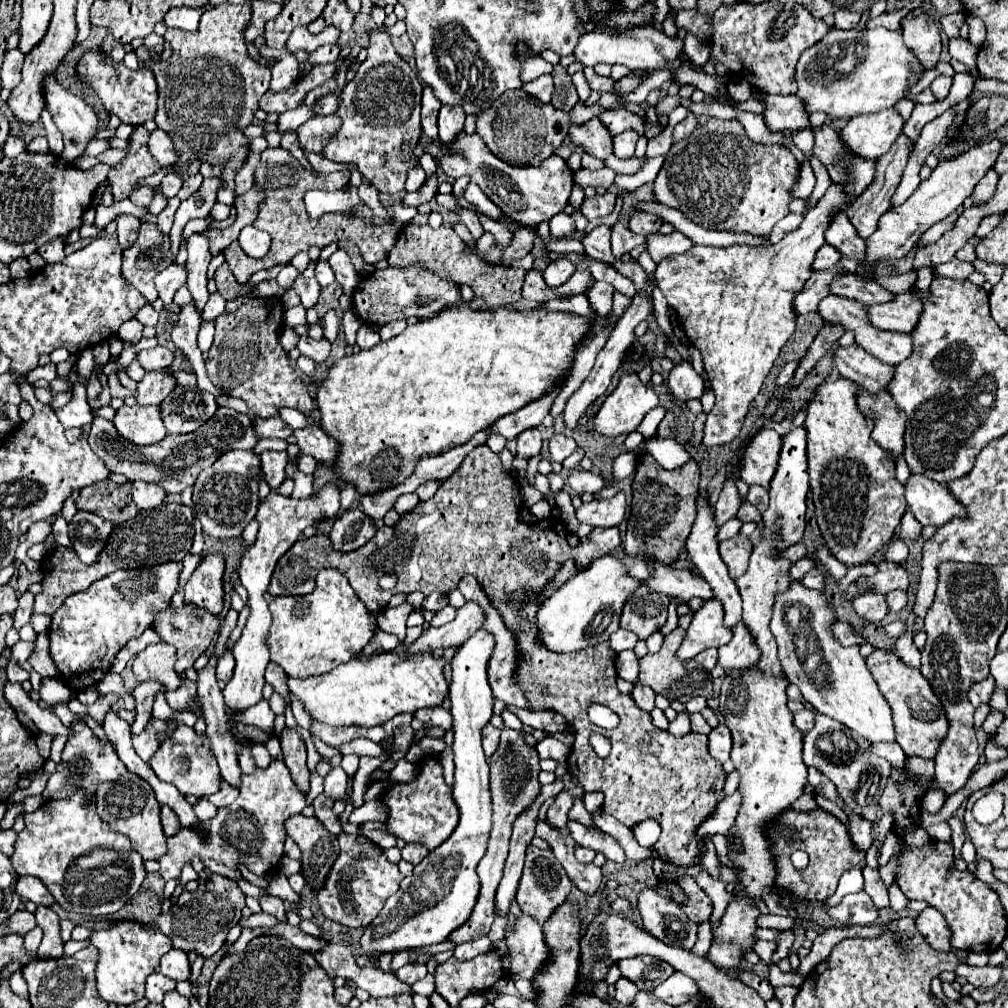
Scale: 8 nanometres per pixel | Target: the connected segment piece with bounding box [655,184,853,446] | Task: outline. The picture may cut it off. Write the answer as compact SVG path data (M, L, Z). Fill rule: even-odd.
M831 184L825 196L805 214L803 224L787 234L779 244L769 248L763 246L729 246L729 248L715 248L715 246L701 246L695 244L687 254L669 256L657 264L655 278L657 284L667 298L669 306L677 312L677 318L685 330L685 336L691 346L695 346L705 364L705 374L715 392L715 406L707 414L705 428L703 428L703 444L729 444L733 438L739 436L741 424L749 410L751 400L759 394L765 376L769 374L779 350L789 340L795 330L795 314L793 314L793 296L803 288L807 278L811 276L811 262L815 260L817 250L825 244L823 230L827 230L827 222L831 222L831 214L835 210L845 210L853 198L843 190L843 186Z

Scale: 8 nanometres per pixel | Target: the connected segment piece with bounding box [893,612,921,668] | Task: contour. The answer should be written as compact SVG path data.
M909 612L907 618L905 618L905 632L897 638L895 642L895 656L901 658L907 666L911 668L919 668L921 666L921 652L919 648L913 644L913 636L915 636L915 620L917 620L917 614L915 612Z

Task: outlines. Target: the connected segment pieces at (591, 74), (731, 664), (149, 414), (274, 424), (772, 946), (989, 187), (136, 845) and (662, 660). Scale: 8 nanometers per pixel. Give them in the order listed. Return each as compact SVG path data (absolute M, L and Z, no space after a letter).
M585 68L583 70L585 72L585 76L587 76L587 80L589 80L589 86L591 86L591 90L603 90L603 92L609 92L611 90L611 82L613 82L613 78L605 78L605 76L599 76L593 68Z
M739 624L733 630L731 642L719 648L719 666L729 672L729 670L749 670L757 664L759 660L759 650L755 648L755 640L751 634L745 630L743 624Z
M121 406L113 424L117 432L133 444L155 444L167 436L159 406Z
M255 418L255 434L257 438L286 439L293 434L293 428L281 422L281 418Z
M759 940L759 942L755 944L755 948L753 948L753 950L761 956L761 960L765 960L767 964L771 964L771 956L777 952L777 944L775 944L775 942Z
M989 170L983 180L975 186L971 198L973 198L973 204L975 206L983 206L993 194L995 194L995 188L997 188L997 182L999 182L999 176L995 170Z
M127 772L121 780L113 784L101 784L97 790L97 814L103 816L111 830L127 836L133 850L137 850L143 860L159 860L167 852L165 834L159 820L159 802L155 800L151 786L147 786L143 778Z
M675 628L671 634L665 636L663 646L657 654L647 654L643 658L639 658L639 678L637 682L643 686L653 688L657 694L663 694L667 700L683 700L689 702L693 696L705 696L705 698L713 698L713 682L711 682L711 672L703 670L695 660L689 662L681 662L675 658L675 650L679 648L681 640L685 636L685 630Z

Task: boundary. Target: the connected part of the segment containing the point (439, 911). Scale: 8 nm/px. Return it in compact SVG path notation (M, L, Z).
M477 630L453 658L451 682L451 714L455 718L455 784L453 800L459 808L459 824L455 832L425 860L421 860L413 874L403 878L401 888L393 894L381 914L365 928L361 948L365 954L399 952L437 944L467 922L479 894L477 864L485 854L491 830L491 794L489 794L489 764L481 748L481 728L489 722L493 710L493 694L487 682L487 660L493 650L493 636Z

